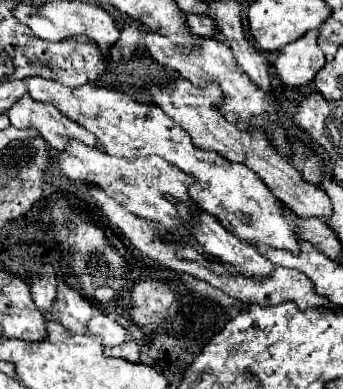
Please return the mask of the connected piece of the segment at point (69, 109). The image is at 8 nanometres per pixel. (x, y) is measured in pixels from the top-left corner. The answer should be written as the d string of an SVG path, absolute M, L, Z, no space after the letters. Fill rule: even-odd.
M28 77L28 93L34 101L50 103L58 107L66 117L86 127L106 147L108 155L134 159L146 155L160 155L178 169L194 177L190 195L202 209L210 211L220 223L244 243L264 243L274 249L288 249L298 253L300 237L292 225L296 215L290 209L282 209L272 191L262 179L246 165L230 163L214 151L204 151L192 145L188 133L174 123L160 107L152 103L136 103L130 95L98 87L94 83L82 87L66 87L58 81Z

